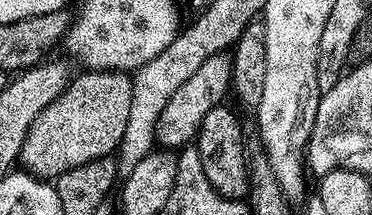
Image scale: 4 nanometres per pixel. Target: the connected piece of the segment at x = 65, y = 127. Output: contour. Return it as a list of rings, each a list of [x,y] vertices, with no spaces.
[[[88,69],[83,73],[77,79],[75,76],[66,90],[34,117],[26,141],[22,141],[19,166],[37,179],[55,181],[66,169],[112,155],[120,146],[122,133],[126,133],[132,79],[122,71]]]

